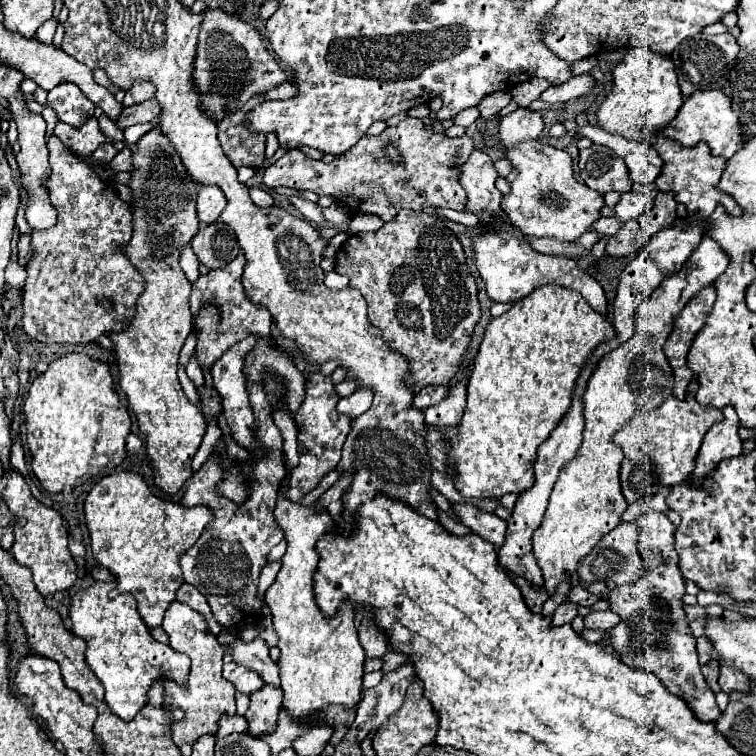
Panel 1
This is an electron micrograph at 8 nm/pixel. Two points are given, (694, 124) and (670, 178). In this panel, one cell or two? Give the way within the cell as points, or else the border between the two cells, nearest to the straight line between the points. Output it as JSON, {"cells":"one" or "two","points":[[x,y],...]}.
{"cells":"two","points":[[662,136],[670,137],[672,140],[681,142],[684,146],[689,147],[705,142],[715,155],[720,155],[727,161]]}

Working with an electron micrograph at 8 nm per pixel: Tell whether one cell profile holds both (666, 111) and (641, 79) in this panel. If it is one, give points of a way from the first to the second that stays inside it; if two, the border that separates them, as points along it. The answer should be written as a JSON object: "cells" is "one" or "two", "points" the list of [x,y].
{"cells":"one","points":[[660,116],[663,93]]}

